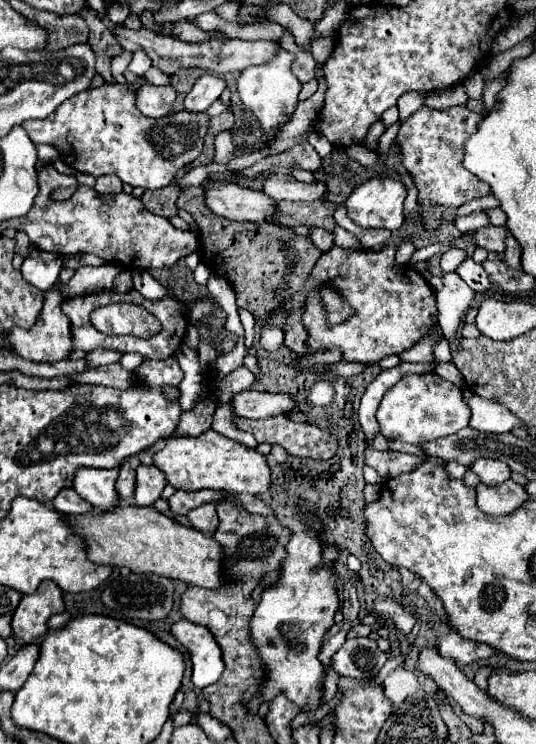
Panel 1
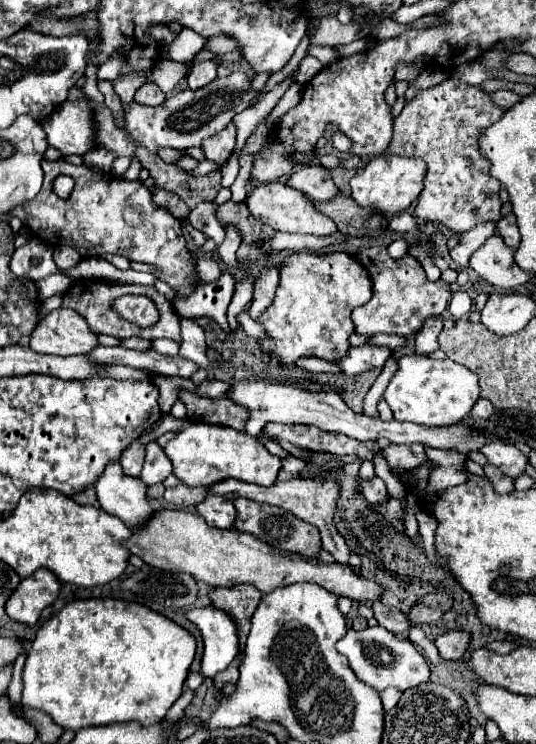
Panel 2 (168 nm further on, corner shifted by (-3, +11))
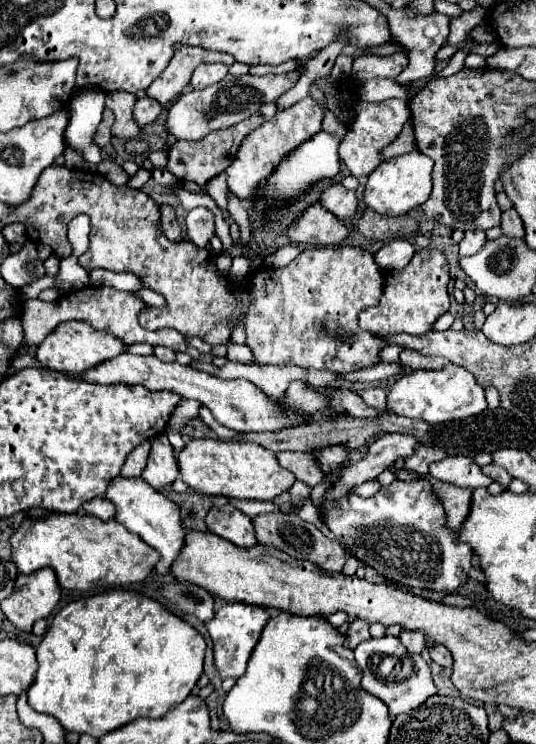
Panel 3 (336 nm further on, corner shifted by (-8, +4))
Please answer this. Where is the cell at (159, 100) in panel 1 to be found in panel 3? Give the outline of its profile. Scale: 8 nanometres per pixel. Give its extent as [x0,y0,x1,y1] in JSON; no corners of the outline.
[133,98,163,126]

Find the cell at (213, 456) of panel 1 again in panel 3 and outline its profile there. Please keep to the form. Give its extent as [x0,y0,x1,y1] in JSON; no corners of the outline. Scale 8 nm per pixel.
[177,438,295,500]

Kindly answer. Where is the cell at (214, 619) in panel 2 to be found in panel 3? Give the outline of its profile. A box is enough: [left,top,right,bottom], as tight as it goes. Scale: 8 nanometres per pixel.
[205,602,269,678]

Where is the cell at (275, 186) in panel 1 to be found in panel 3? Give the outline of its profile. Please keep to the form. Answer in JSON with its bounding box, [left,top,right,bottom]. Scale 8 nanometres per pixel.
[321,184,357,222]

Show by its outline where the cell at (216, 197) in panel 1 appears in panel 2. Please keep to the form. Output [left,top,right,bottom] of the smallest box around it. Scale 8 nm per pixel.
[246,183,336,237]

